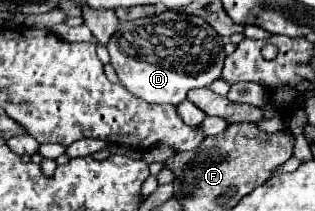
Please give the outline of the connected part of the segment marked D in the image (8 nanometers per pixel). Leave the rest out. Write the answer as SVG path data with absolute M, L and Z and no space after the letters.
M173 16L173 20L169 20L169 22L163 22L163 20L123 22L119 26L119 30L111 36L107 50L111 56L111 66L115 68L115 72L119 76L119 82L133 96L137 96L149 104L173 104L173 106L181 104L191 88L211 86L217 78L221 78L223 62L227 58L221 36L215 34L215 30L211 30L211 26L207 26L207 22L203 22L203 18L195 18L195 16L181 16L181 18Z

